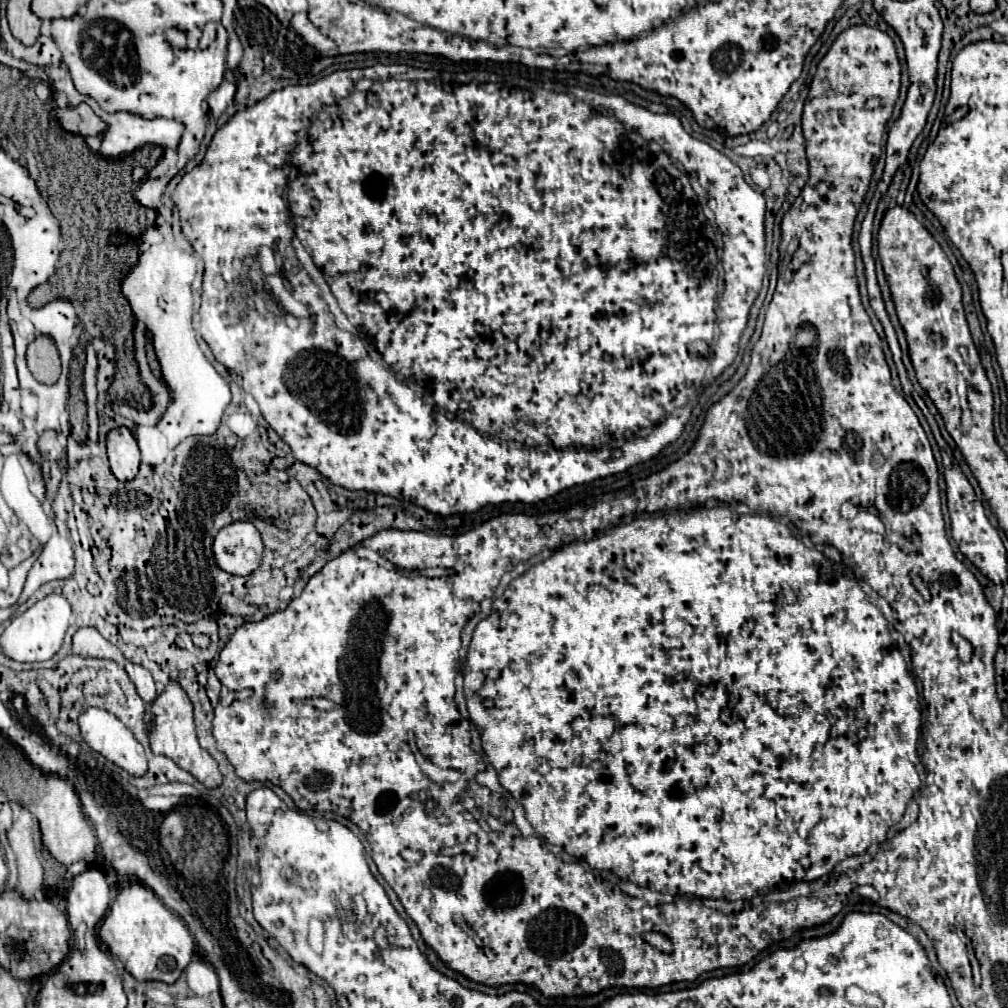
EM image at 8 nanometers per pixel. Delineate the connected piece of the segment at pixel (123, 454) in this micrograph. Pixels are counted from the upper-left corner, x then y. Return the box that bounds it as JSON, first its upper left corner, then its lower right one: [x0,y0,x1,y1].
[108,427,140,481]

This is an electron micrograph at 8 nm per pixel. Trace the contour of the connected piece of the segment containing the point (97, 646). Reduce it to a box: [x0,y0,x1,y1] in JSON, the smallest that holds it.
[72,627,126,665]

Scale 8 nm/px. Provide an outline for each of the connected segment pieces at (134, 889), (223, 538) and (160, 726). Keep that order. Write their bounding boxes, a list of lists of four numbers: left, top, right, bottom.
[[98,881,194,985],[214,521,262,575],[148,681,222,789]]

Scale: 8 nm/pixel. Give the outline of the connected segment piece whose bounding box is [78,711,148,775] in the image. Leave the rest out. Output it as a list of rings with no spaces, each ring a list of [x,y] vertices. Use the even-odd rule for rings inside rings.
[[[84,711],[78,719],[84,741],[108,761],[126,769],[130,775],[144,775],[146,755],[142,745],[134,739],[132,731],[112,731],[112,727],[100,727],[96,711]]]

